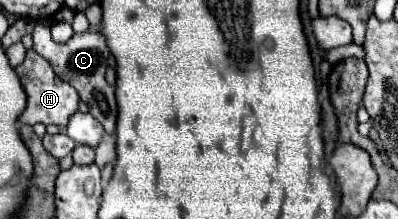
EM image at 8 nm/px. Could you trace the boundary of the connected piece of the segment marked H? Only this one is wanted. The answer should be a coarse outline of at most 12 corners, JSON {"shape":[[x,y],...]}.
{"shape":[[32,50],[16,68],[20,122],[66,126],[78,92]]}

